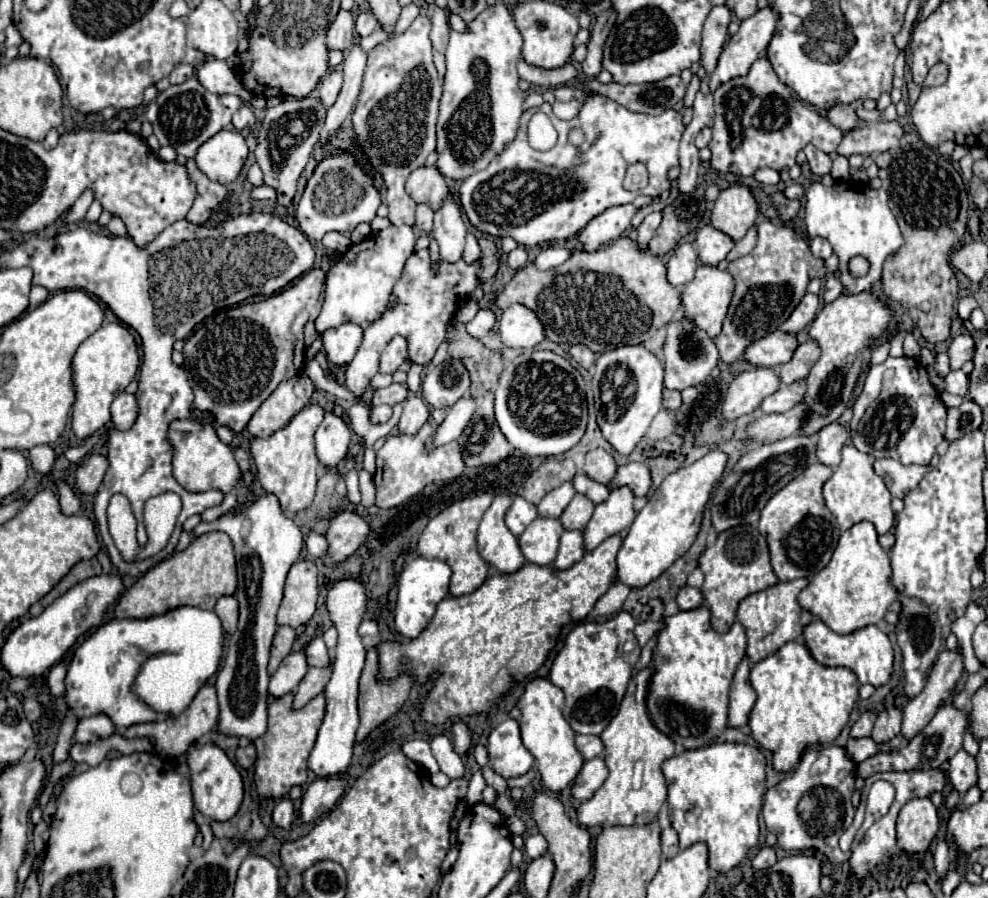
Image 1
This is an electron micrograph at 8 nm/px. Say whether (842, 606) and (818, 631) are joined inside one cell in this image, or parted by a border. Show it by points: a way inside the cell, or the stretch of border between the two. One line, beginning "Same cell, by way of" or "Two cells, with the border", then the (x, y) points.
Two cells, with the border (813, 617), (818, 617), (828, 628), (841, 635), (851, 634), (866, 626), (880, 625)

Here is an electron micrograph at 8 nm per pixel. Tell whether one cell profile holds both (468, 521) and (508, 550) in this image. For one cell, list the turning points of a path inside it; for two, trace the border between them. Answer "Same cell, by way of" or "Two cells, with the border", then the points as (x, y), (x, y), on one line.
Two cells, with the border (492, 570), (490, 563), (487, 563), (487, 560), (484, 560), (478, 552), (477, 529), (484, 512), (492, 503), (493, 494)

